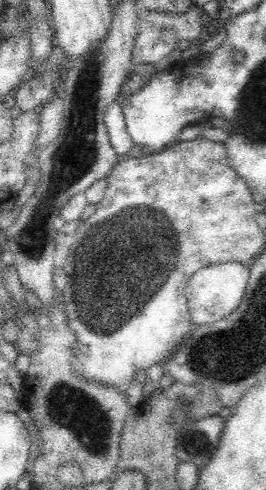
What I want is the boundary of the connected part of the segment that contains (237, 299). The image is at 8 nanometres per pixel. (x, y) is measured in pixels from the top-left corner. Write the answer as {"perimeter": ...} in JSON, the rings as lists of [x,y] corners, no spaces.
{"perimeter":[[[212,263],[200,268],[200,272],[190,277],[184,295],[187,298],[189,313],[195,326],[214,324],[226,318],[240,306],[250,276],[250,263]]]}

